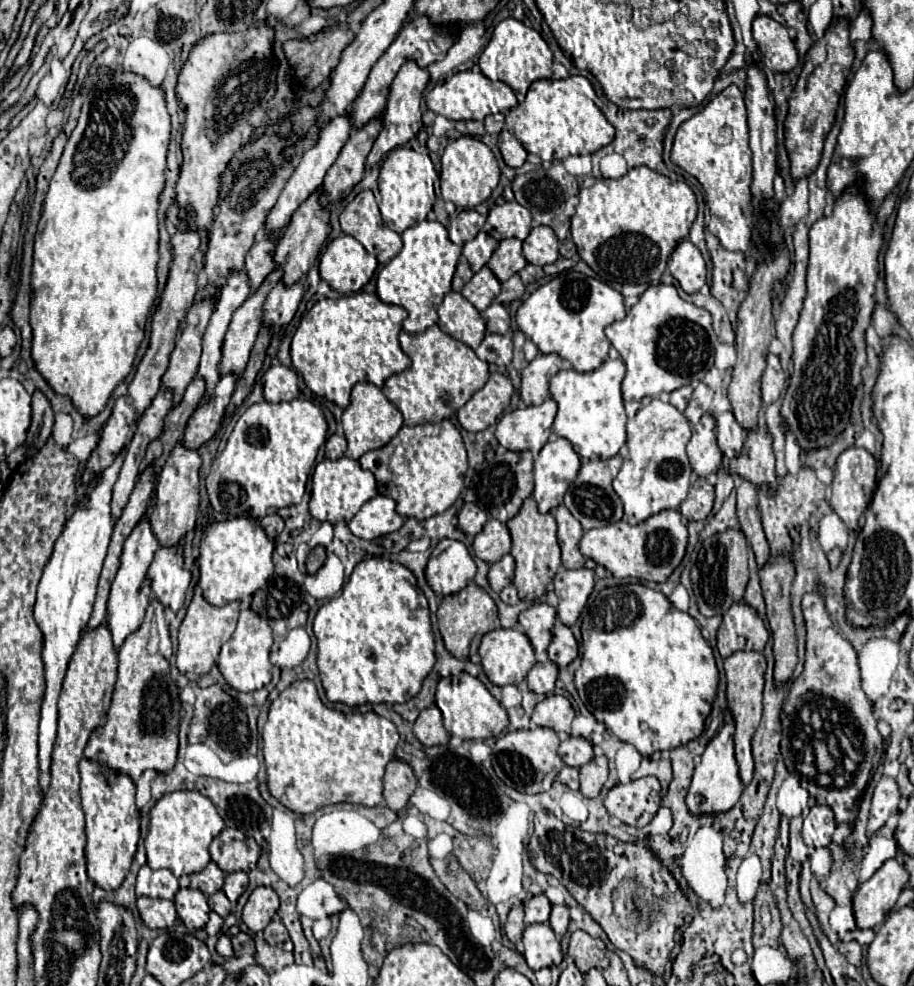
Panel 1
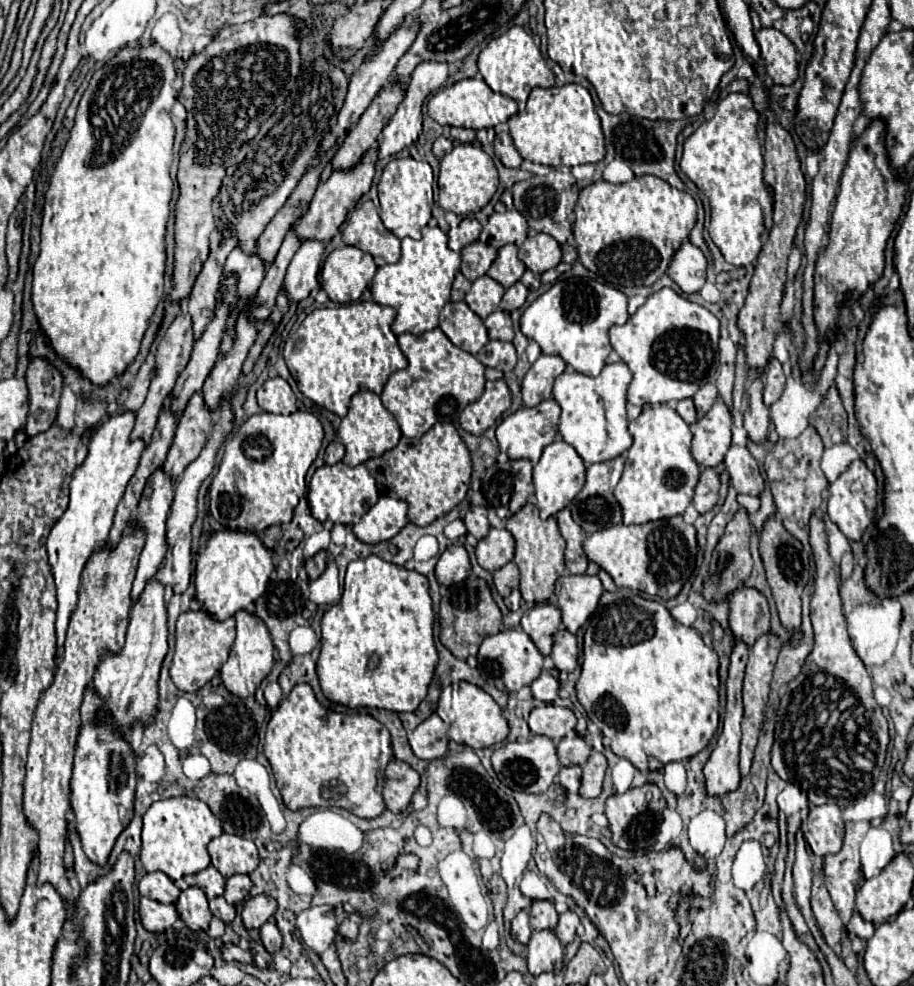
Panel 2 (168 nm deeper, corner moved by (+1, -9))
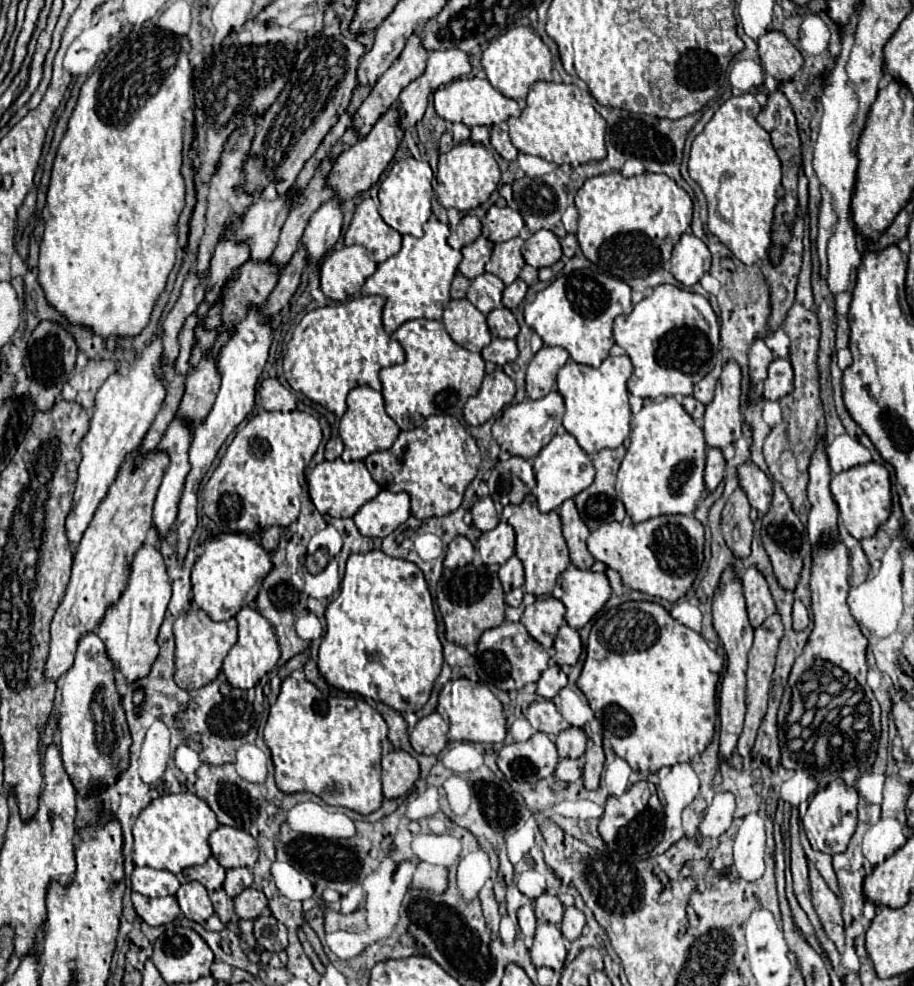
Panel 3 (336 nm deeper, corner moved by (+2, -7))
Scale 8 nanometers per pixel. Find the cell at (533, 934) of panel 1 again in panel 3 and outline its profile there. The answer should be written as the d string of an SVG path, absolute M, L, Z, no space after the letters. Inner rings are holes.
M539 924L535 932L535 942L531 948L531 958L535 968L547 966L553 970L561 970L565 962L565 938L555 924Z

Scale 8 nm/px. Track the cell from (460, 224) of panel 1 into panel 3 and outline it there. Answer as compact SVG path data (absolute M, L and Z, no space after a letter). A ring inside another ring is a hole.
M465 214L461 222L451 230L452 234L448 238L448 243L452 248L461 250L462 247L471 244L475 238L481 236L481 222L473 214Z

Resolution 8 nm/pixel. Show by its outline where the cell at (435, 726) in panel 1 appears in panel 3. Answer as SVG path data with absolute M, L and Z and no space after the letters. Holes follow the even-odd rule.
M437 712L421 718L411 732L411 746L417 754L441 754L447 746L449 722Z

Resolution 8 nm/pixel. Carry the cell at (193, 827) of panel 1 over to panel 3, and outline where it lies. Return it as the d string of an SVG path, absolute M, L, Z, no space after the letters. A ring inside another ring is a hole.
M181 792L181 794L167 794L153 800L137 818L133 828L133 862L137 866L161 868L173 874L179 874L183 868L205 864L211 856L209 848L209 834L219 826L215 812L195 794Z

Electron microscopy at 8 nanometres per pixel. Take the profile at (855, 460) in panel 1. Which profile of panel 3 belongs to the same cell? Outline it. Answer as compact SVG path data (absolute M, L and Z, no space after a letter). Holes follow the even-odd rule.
M869 462L869 464L855 466L851 470L845 470L837 476L833 476L831 492L839 506L839 516L841 516L843 526L857 540L873 536L879 530L879 526L885 524L887 518L891 516L891 508L893 508L891 480L889 480L889 472L883 464Z

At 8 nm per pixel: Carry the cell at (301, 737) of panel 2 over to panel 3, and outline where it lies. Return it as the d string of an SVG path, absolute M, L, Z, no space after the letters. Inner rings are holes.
M287 676L281 682L281 690L279 690L275 702L269 708L269 718L267 718L267 724L265 724L265 744L271 750L271 760L273 760L273 766L275 766L275 782L277 782L277 788L283 790L285 794L311 792L311 794L319 796L321 800L325 800L331 806L343 806L343 808L355 810L359 814L371 814L371 812L375 812L381 806L381 802L383 802L383 792L381 792L381 748L383 746L381 746L381 742L385 738L385 732L387 732L385 720L361 696L351 696L351 694L347 694L347 696L331 696L331 694L323 694L313 682L309 682L309 680L297 682L295 678Z

